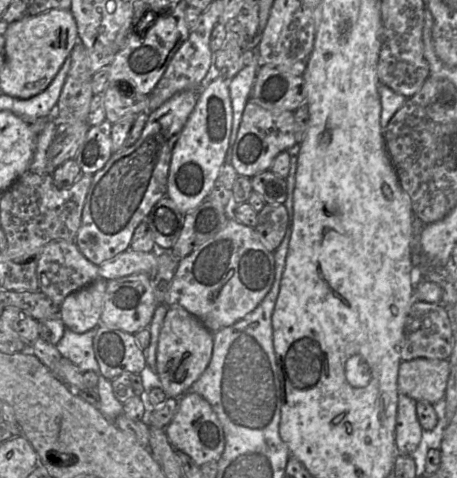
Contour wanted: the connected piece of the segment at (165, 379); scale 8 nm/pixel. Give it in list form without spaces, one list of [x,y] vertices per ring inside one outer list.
[[[171,306],[164,318],[156,350],[156,368],[161,388],[168,398],[179,399],[190,390],[212,357],[213,332],[180,306]]]

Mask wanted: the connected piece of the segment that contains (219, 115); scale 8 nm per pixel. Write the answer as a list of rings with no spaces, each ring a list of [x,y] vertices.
[[[219,76],[200,91],[195,108],[172,151],[167,197],[183,214],[193,211],[206,200],[225,163],[233,122],[229,81]]]

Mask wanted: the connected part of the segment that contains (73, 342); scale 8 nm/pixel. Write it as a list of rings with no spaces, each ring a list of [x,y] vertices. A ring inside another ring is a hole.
[[[65,328],[65,334],[56,345],[58,352],[75,364],[82,373],[93,371],[100,374],[99,365],[94,353],[94,338],[97,329],[77,334]]]

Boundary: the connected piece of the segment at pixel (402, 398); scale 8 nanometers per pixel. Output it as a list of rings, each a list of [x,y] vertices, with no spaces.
[[[400,393],[397,413],[395,432],[397,453],[411,455],[418,447],[423,432],[417,417],[416,401]]]

